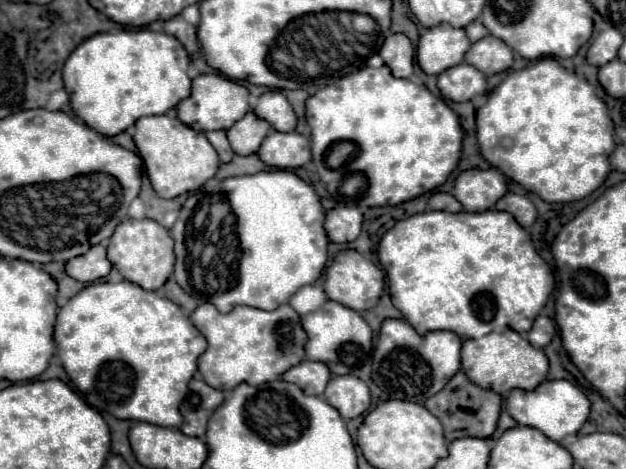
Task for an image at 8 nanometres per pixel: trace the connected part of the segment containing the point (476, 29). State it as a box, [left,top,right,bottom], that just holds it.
[465,20,489,42]

